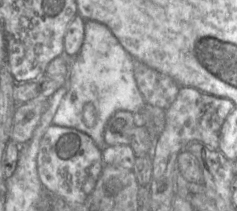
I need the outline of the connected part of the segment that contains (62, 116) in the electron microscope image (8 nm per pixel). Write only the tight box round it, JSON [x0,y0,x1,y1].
[53,20,147,151]

